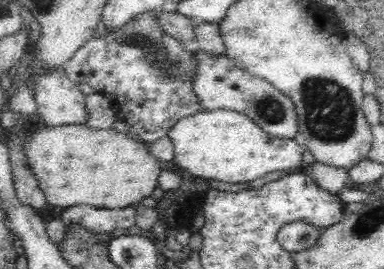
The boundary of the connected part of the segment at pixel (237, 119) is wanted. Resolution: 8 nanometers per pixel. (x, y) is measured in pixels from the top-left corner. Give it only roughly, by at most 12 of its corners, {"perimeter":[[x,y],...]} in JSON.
{"perimeter":[[199,111],[168,137],[193,178],[249,183],[304,164],[246,115]]}

